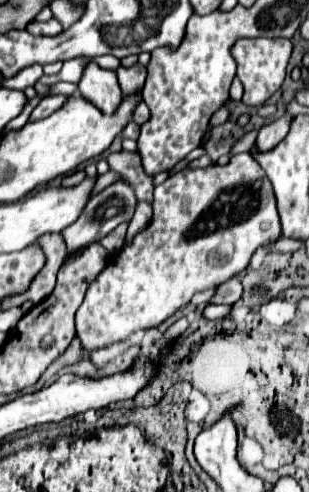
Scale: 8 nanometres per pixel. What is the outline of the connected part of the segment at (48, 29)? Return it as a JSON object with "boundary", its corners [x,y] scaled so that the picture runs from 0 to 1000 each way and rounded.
{"boundary":[[[175,37],[155,45],[104,45],[104,53],[91,53],[84,61],[117,73],[181,73],[194,65],[194,45],[181,45]]]}

